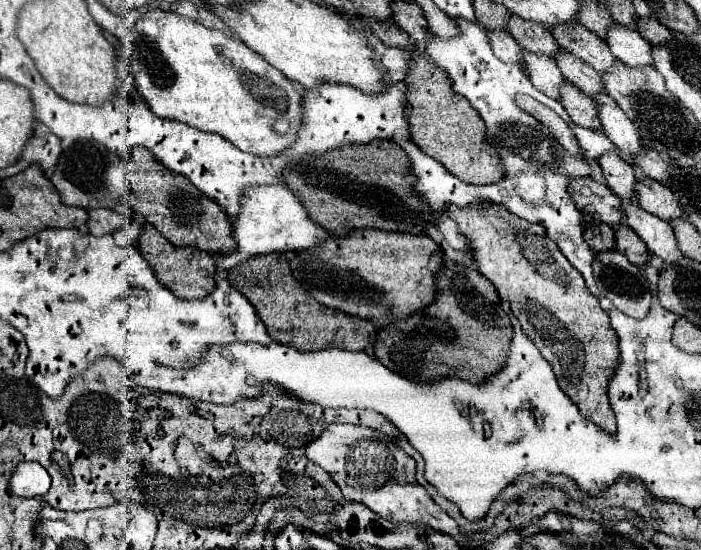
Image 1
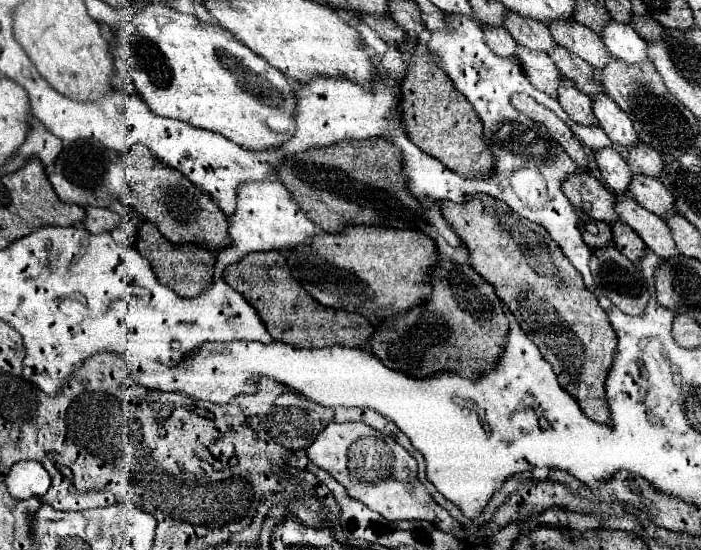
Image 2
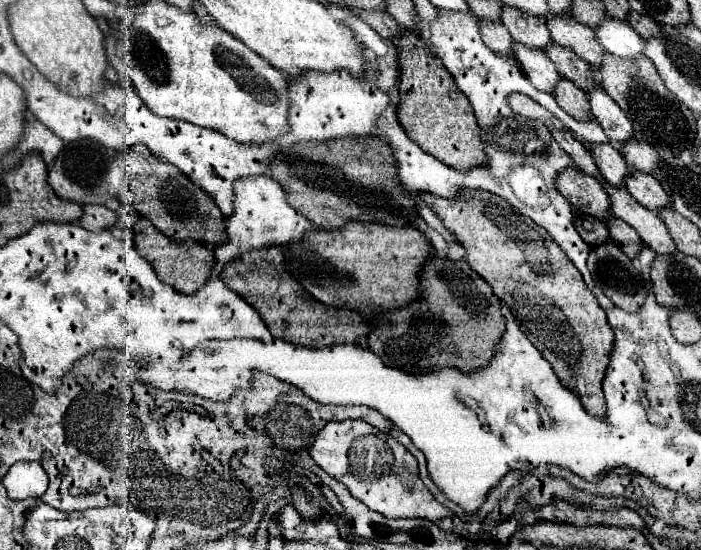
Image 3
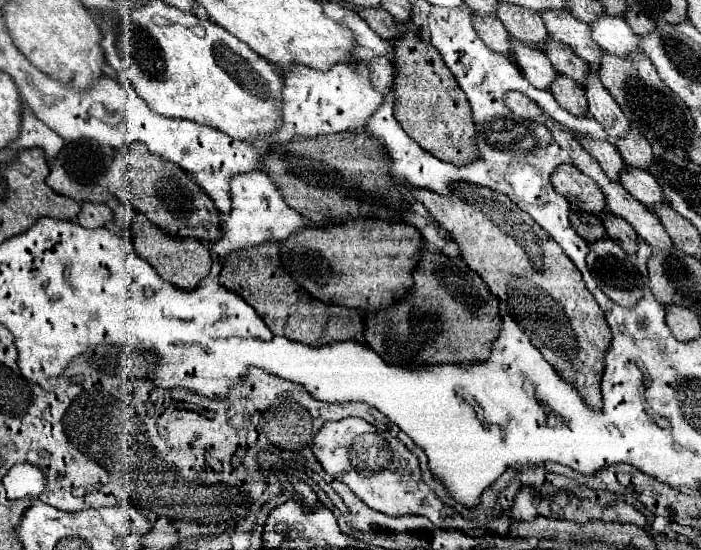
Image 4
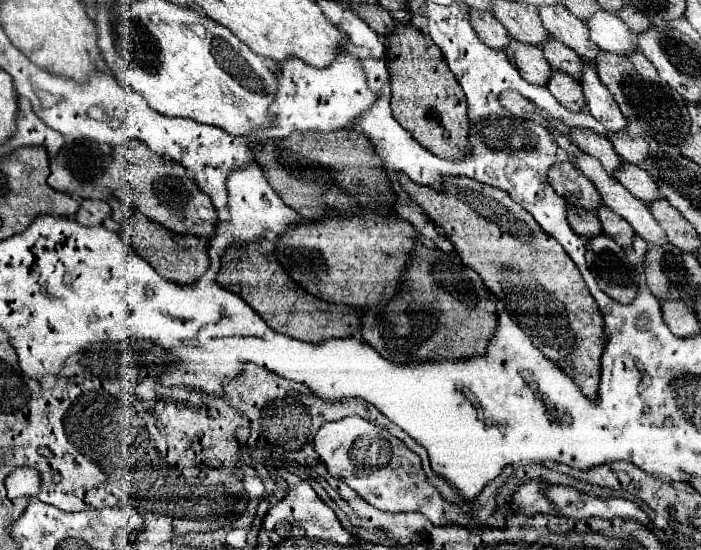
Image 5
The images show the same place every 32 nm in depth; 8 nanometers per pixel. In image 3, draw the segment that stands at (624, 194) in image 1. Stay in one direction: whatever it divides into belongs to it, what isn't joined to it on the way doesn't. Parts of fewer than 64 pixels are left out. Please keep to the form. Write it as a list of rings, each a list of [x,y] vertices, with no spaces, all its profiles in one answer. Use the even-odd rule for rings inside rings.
[[[608,142],[608,144],[584,144],[588,148],[588,152],[594,156],[602,176],[614,184],[614,186],[622,186],[624,184],[624,176],[628,176],[628,166],[622,158],[622,154]]]

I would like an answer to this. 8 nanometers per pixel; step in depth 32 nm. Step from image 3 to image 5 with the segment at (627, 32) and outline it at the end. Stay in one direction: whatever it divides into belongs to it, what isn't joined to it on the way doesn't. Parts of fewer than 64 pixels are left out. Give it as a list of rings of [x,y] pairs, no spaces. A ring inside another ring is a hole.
[[[600,10],[586,24],[590,28],[592,42],[600,50],[614,54],[628,54],[638,48],[638,34],[634,34],[622,20],[618,20],[616,14]]]

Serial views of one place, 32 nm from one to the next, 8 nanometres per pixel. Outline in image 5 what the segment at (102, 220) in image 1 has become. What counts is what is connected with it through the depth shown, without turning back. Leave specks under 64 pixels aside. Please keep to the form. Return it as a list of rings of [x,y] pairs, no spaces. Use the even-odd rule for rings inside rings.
[[[82,200],[78,212],[74,214],[74,220],[84,226],[102,224],[104,218],[110,216],[110,206],[104,200]]]

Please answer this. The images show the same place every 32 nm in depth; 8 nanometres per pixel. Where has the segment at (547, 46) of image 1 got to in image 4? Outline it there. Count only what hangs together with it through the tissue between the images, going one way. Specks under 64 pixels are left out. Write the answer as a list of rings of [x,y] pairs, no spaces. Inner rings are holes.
[[[500,4],[496,6],[496,18],[506,26],[512,38],[534,48],[544,48],[548,42],[548,30],[538,12],[528,12],[518,4]]]

